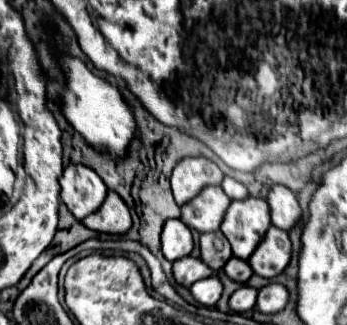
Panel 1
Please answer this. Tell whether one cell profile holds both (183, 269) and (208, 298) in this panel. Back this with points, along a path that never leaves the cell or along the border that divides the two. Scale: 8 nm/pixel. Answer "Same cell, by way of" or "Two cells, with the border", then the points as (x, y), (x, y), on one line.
Two cells, with the border (189, 288), (191, 285), (193, 285), (193, 283), (201, 281), (201, 279), (217, 276)

